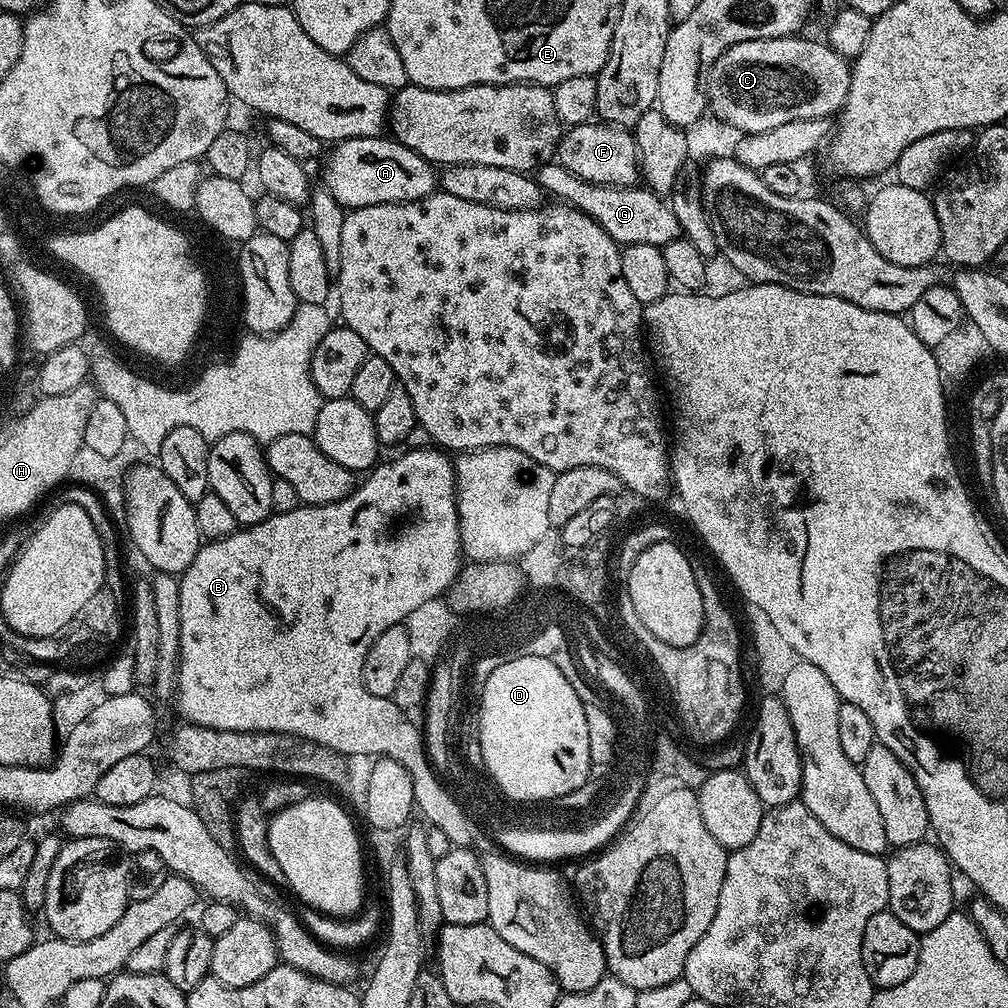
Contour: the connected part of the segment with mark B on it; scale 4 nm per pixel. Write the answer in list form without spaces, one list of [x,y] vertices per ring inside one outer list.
[[[412,446],[409,452],[377,463],[355,485],[352,493],[333,504],[309,504],[289,512],[273,512],[262,522],[237,527],[234,534],[221,540],[201,543],[194,562],[179,577],[180,614],[180,663],[176,665],[176,690],[174,705],[180,711],[180,720],[206,726],[214,730],[238,730],[239,732],[281,732],[287,736],[299,736],[331,752],[339,752],[345,758],[388,756],[388,728],[400,728],[398,724],[408,720],[380,720],[380,706],[389,697],[370,694],[362,682],[362,662],[366,662],[366,650],[374,646],[374,638],[390,626],[404,624],[407,617],[427,600],[441,599],[455,582],[462,567],[460,547],[460,519],[456,513],[456,469],[447,451],[436,446]]]

